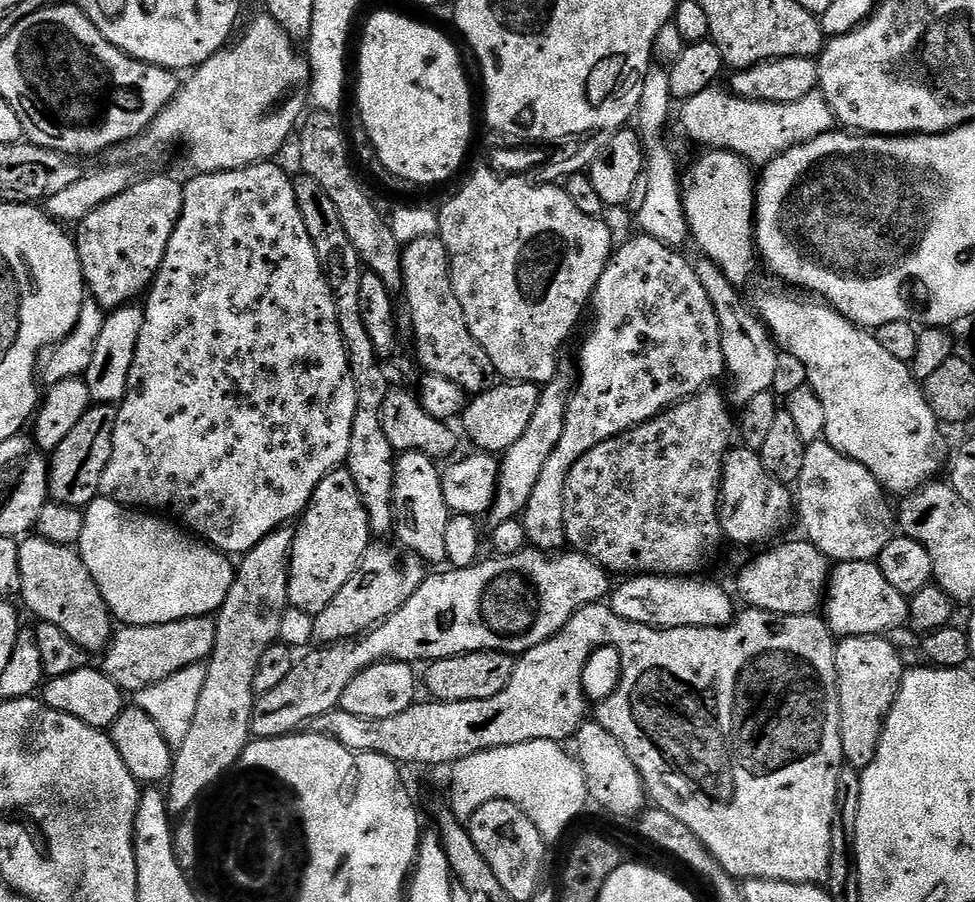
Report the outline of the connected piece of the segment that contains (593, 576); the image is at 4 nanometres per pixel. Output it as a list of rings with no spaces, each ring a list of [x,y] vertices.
[[[526,546],[521,552],[509,556],[493,555],[491,559],[481,559],[468,568],[452,568],[447,570],[448,572],[438,573],[437,576],[425,575],[423,582],[408,598],[384,620],[372,625],[363,634],[305,651],[304,660],[297,659],[290,672],[282,678],[282,682],[278,682],[278,686],[263,689],[253,699],[251,735],[256,738],[287,736],[297,731],[298,726],[307,725],[313,717],[337,707],[346,686],[357,673],[381,660],[400,660],[404,663],[418,664],[420,660],[438,662],[442,657],[478,651],[501,651],[512,656],[523,655],[541,641],[556,635],[581,604],[603,601],[610,592],[608,569],[575,550],[564,550],[559,554],[549,555]]]

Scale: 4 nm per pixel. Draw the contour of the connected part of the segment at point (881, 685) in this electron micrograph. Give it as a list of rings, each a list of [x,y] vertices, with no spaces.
[[[883,635],[845,636],[836,644],[834,707],[840,714],[842,750],[849,765],[863,766],[876,753],[884,719],[905,671],[906,663],[899,650]]]

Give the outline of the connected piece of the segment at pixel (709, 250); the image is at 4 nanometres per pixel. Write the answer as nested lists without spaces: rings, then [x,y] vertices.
[[[708,150],[696,160],[692,173],[683,185],[685,218],[691,239],[703,255],[716,263],[731,284],[744,286],[754,260],[754,217],[756,186],[749,161],[732,152]]]

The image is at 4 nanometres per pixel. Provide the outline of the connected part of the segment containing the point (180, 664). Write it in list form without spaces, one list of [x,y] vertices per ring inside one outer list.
[[[211,615],[191,616],[150,626],[120,626],[113,631],[102,653],[102,670],[125,693],[135,694],[146,686],[170,678],[170,674],[186,666],[207,661],[208,655],[214,650],[215,641],[216,622]]]

